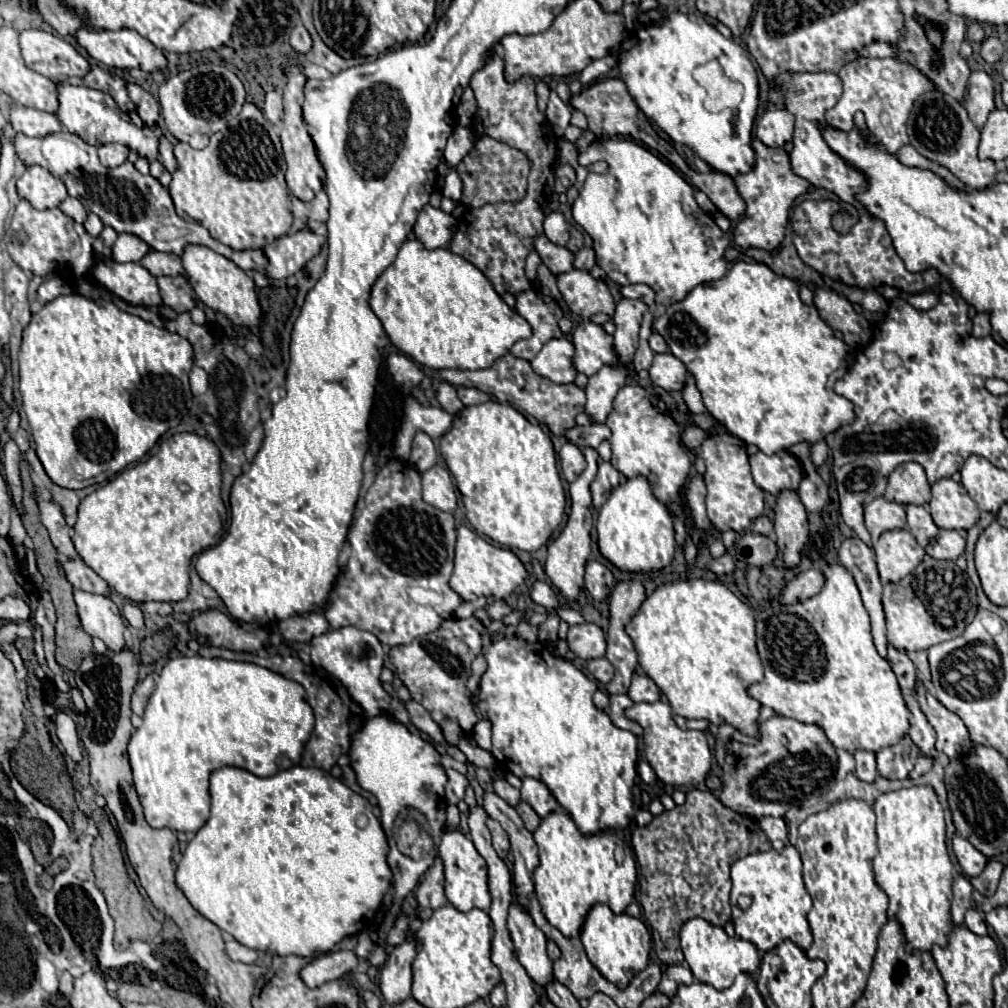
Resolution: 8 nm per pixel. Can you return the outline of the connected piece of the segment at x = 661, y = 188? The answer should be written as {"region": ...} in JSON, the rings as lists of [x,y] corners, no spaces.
{"region":[[[622,137],[596,139],[578,155],[578,163],[582,167],[598,161],[608,163],[608,171],[604,175],[588,173],[572,205],[572,217],[592,237],[596,265],[606,271],[608,279],[618,285],[644,283],[654,289],[656,303],[674,303],[682,301],[696,285],[724,277],[728,269],[724,251],[730,245],[730,239],[724,231],[720,231],[714,219],[696,205],[694,187],[678,171],[652,155],[640,143]]]}

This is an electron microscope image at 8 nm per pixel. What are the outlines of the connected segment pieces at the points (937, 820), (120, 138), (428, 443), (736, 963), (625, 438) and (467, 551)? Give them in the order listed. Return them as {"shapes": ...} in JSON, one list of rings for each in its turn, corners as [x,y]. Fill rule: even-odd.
{"shapes":[[[[930,785],[904,787],[892,793],[882,793],[874,803],[878,817],[878,857],[874,859],[874,875],[880,889],[888,895],[888,915],[902,923],[906,949],[930,951],[932,945],[946,945],[952,929],[952,871],[954,865],[946,845],[944,809]]],[[[56,83],[56,93],[58,93],[58,111],[56,117],[58,121],[70,131],[80,135],[86,143],[90,145],[106,145],[106,143],[122,143],[132,151],[138,151],[142,157],[148,157],[148,161],[156,159],[158,153],[158,139],[162,135],[162,131],[158,127],[150,129],[150,127],[142,127],[138,129],[130,117],[126,113],[122,113],[118,109],[118,105],[114,103],[114,99],[108,93],[90,89],[90,87],[74,87],[70,83]]],[[[418,431],[414,435],[414,443],[412,443],[412,455],[410,455],[412,465],[422,473],[426,469],[430,469],[436,463],[436,447],[432,443],[432,439],[424,433]]],[[[692,917],[682,925],[680,947],[686,963],[694,973],[694,979],[698,979],[700,983],[708,983],[716,989],[726,989],[734,983],[734,977],[738,973],[756,973],[760,967],[758,951],[750,941],[744,941],[740,937],[728,937],[722,927],[714,927],[702,917]]],[[[630,383],[618,391],[606,425],[612,431],[612,465],[626,477],[646,475],[654,489],[654,495],[666,503],[668,509],[680,509],[678,489],[688,479],[690,463],[686,449],[680,445],[680,429],[674,419],[668,413],[662,413],[658,409],[654,411],[648,391],[636,383]]],[[[458,527],[458,541],[456,541],[456,555],[454,555],[454,571],[450,577],[450,587],[464,599],[470,601],[480,595],[486,597],[508,597],[522,581],[526,579],[526,569],[520,559],[510,551],[496,547],[484,541],[476,531],[468,527]]]]}

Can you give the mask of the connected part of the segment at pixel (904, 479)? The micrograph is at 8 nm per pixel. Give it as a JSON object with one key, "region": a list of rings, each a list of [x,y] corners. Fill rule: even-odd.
{"region":[[[902,463],[898,465],[890,477],[884,499],[900,505],[926,505],[930,501],[930,483],[922,465],[918,463]]]}

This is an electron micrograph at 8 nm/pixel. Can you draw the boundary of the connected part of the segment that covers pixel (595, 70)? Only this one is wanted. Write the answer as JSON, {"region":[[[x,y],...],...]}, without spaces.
{"region":[[[612,54],[606,55],[606,57],[602,57],[602,59],[592,61],[592,63],[580,73],[580,83],[582,83],[582,85],[590,85],[590,83],[594,83],[594,81],[600,79],[602,75],[606,75],[606,73],[614,67],[616,61],[616,57]]]}

